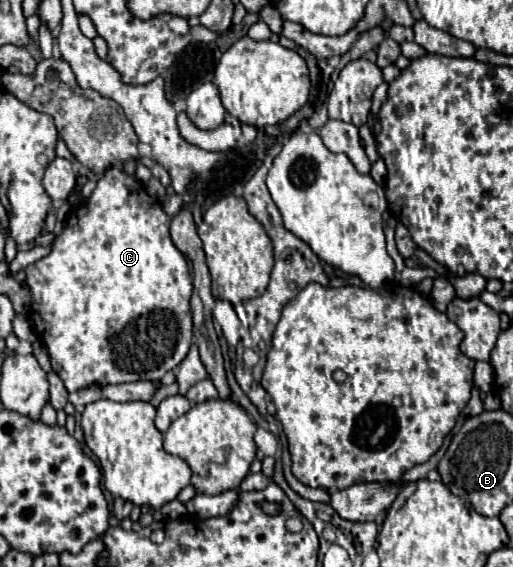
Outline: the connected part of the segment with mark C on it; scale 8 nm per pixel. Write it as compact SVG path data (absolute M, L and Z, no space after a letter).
M109 168L99 178L91 198L87 202L79 204L73 212L69 212L67 224L65 224L63 232L57 236L51 254L25 268L27 286L33 296L33 304L31 304L33 306L31 320L35 322L33 326L49 350L53 370L59 374L59 378L63 380L63 384L69 392L75 392L75 390L91 386L91 384L107 386L107 384L123 384L123 382L137 382L137 380L161 380L165 372L179 366L181 360L187 356L191 338L193 338L193 322L191 322L191 310L189 310L189 298L191 298L193 286L191 286L191 274L189 274L187 260L169 238L169 224L171 224L171 218L161 210L159 200L151 198L139 180L135 180L133 176L127 176L119 168Z

